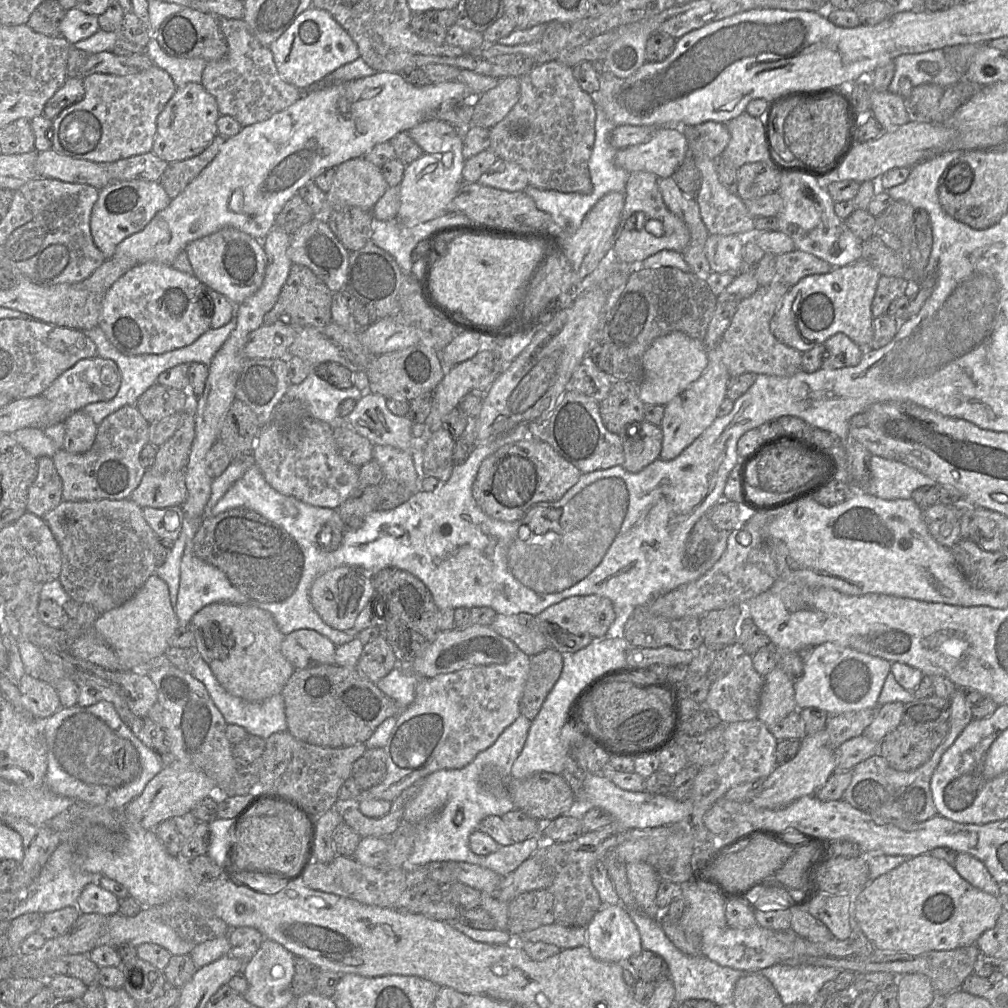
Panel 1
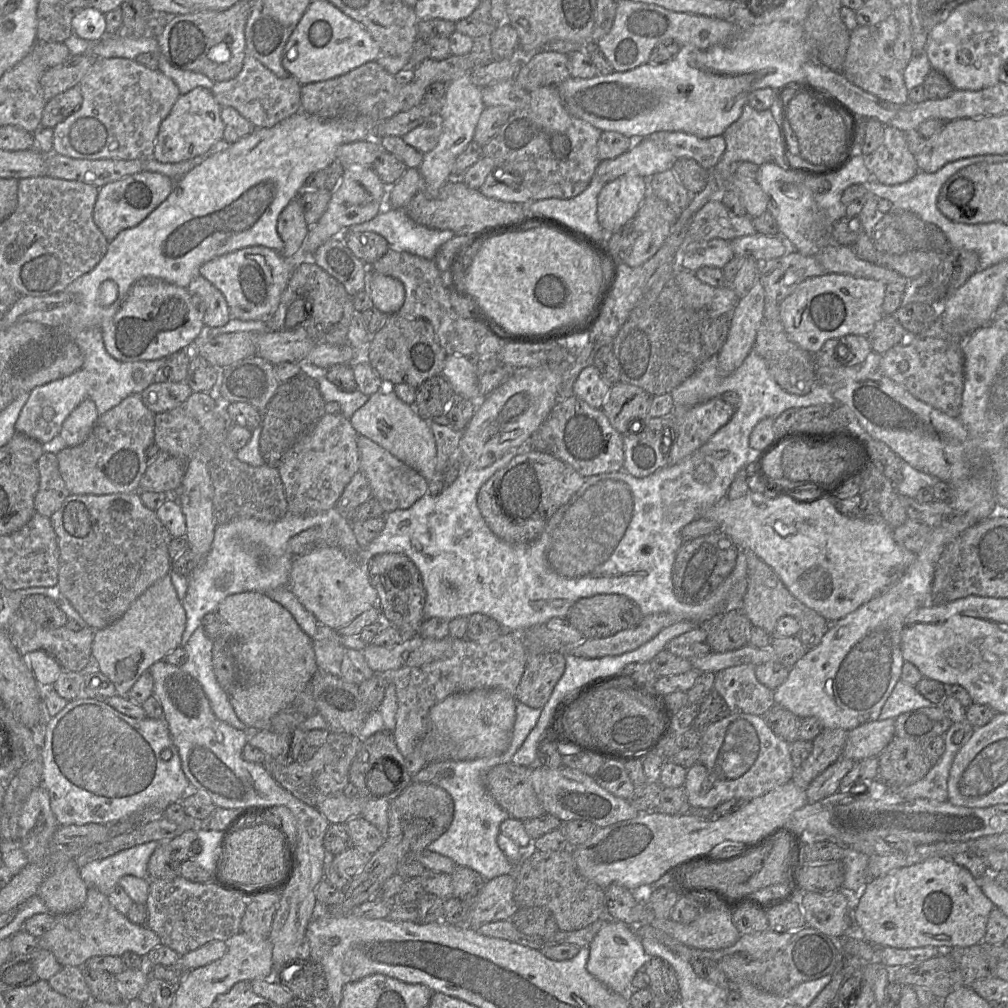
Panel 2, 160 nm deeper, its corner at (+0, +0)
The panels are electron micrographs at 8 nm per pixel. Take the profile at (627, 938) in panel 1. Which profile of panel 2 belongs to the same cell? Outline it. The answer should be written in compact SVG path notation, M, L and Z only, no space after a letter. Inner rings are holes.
M608 919L588 947L589 958L586 965L588 972L612 991L627 995L632 990L631 982L635 974L643 970L648 960L648 955L633 927Z

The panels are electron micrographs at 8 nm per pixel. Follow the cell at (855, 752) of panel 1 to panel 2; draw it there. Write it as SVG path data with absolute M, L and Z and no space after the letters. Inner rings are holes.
M841 756L827 767L806 788L808 803L817 802L836 793L841 780L855 764L855 761Z

